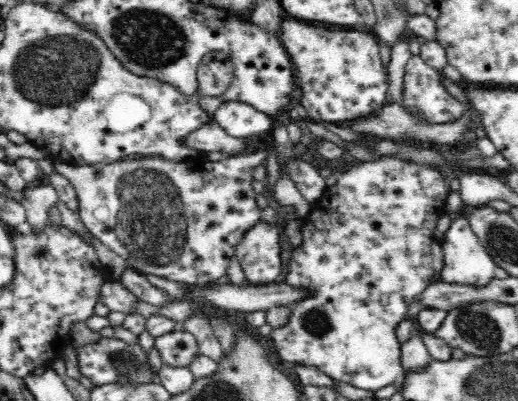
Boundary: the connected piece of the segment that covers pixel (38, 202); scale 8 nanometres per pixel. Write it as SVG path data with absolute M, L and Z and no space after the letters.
M28 184L21 192L21 206L25 211L26 221L39 228L48 218L48 210L56 206L59 200L57 192L49 185L33 186Z

